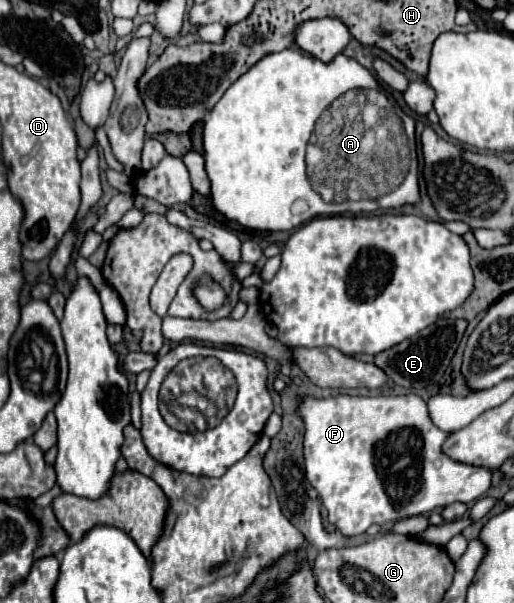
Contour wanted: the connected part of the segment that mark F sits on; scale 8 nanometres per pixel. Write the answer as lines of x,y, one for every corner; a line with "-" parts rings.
338,395
320,401
306,397
300,407
300,415
306,423
306,479
318,491
324,507
328,509
328,521
346,537
364,535
366,529
374,523
384,525
388,521
400,521
414,515
428,515
430,511
442,509
456,501
472,503
480,499
480,495
484,495
492,485
490,469
456,463
440,451
448,433
442,433
430,421
426,403
418,395

